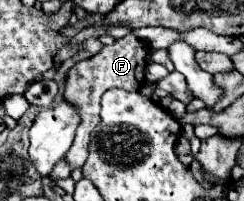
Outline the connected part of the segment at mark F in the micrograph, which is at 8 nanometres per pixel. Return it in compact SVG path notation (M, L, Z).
M126 35L124 39L114 41L108 47L102 47L102 51L90 59L78 61L76 65L70 67L66 73L66 85L64 85L64 99L70 101L80 109L82 123L76 129L74 143L66 155L66 159L74 167L82 167L86 157L88 157L88 145L90 145L90 133L92 129L100 123L100 97L112 87L120 87L126 91L136 91L144 83L144 69L146 69L146 55L150 53L150 47L146 41L138 39L136 35Z

